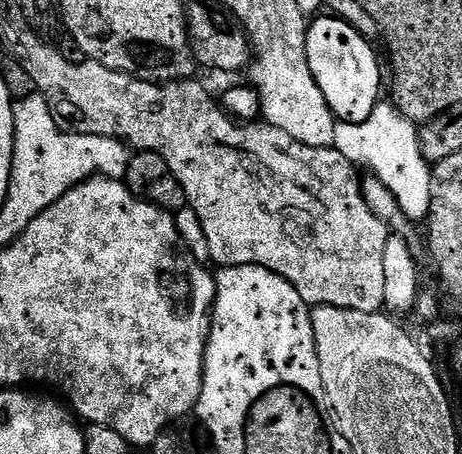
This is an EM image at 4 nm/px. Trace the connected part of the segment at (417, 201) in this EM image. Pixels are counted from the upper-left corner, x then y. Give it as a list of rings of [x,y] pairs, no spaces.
[[[380,101],[362,123],[337,122],[333,148],[355,165],[370,168],[373,176],[389,187],[412,223],[425,222],[429,218],[432,167],[420,151],[417,126],[393,104]]]

